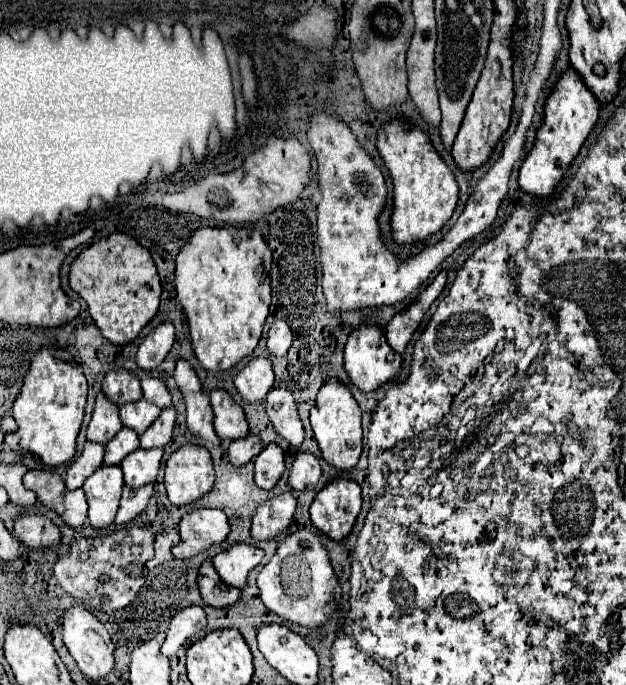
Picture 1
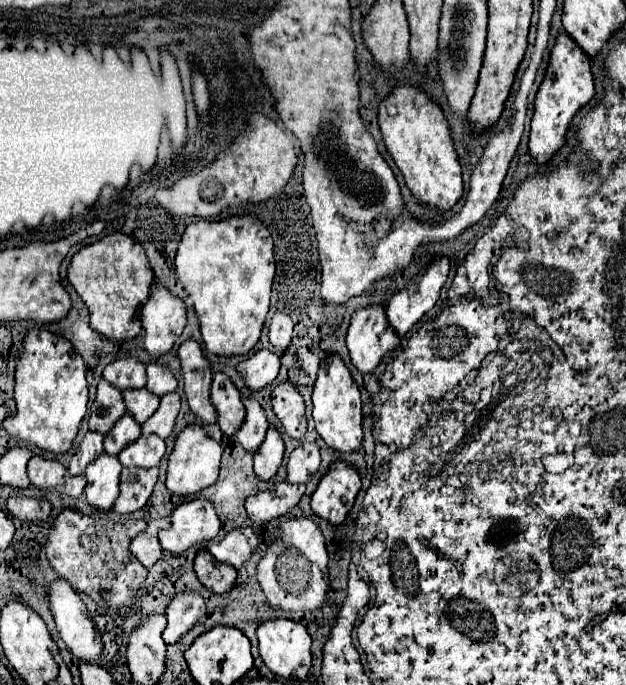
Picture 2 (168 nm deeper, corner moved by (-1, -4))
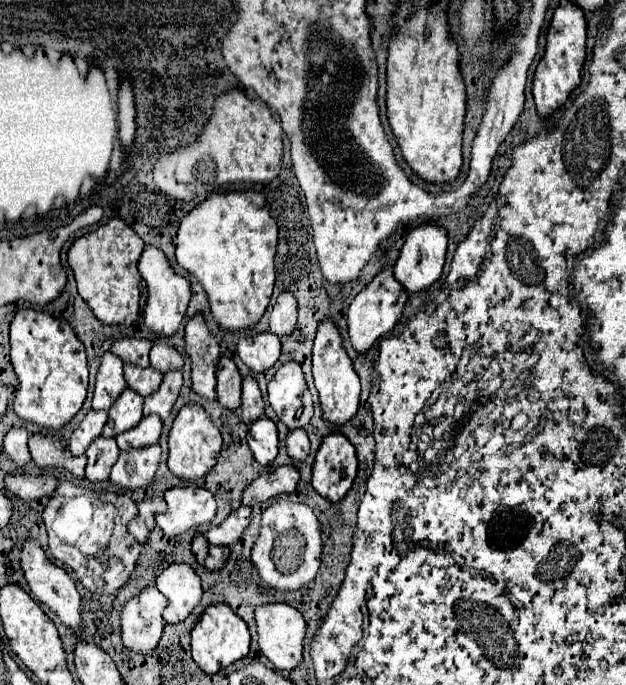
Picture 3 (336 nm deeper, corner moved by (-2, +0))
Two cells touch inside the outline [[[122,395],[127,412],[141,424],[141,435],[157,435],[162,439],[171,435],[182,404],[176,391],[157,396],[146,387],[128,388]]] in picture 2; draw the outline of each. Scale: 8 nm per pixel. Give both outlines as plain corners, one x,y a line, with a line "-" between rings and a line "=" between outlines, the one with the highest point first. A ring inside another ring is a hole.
128,388
122,391
127,412
131,412
132,417
138,424
142,424
156,412
160,404
161,396
149,392
148,388
=
176,391
161,396
156,412
153,412
152,416
149,416
148,420
141,424
141,435
157,435
162,439
168,438
174,429
175,420
181,412
180,399

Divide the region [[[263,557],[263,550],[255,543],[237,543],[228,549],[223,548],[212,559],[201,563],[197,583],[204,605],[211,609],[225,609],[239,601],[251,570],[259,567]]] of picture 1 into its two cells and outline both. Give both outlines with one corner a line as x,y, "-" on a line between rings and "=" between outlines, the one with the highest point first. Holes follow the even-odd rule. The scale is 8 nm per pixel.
237,543
228,549
223,548
218,551
212,558
212,563
215,570
219,573
220,580
223,580
227,587
237,588
242,591
246,587
251,570
259,567
263,557
263,550
255,545
255,543
=
212,559
201,563
197,583
202,602
204,605
210,606
211,609
229,608
241,598
241,590
227,587
227,584
220,580
219,573
213,566

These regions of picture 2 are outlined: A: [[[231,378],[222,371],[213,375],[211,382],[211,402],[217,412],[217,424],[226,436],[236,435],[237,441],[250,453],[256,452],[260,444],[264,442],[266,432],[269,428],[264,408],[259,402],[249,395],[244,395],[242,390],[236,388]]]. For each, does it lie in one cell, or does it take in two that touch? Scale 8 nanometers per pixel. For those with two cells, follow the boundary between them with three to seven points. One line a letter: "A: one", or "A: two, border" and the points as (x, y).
A: two, border (242, 395), (245, 415), (235, 433)

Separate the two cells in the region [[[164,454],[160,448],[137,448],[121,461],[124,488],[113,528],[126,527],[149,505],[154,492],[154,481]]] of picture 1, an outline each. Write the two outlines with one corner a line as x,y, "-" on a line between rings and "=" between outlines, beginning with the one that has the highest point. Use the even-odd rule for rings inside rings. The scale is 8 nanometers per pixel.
139,447
135,453
124,457
120,464
124,474
124,485
132,489
141,489
154,483
163,454
164,451
160,448
145,450
=
154,483
141,489
132,489
124,485
113,528
129,526
129,523
147,508
153,492

